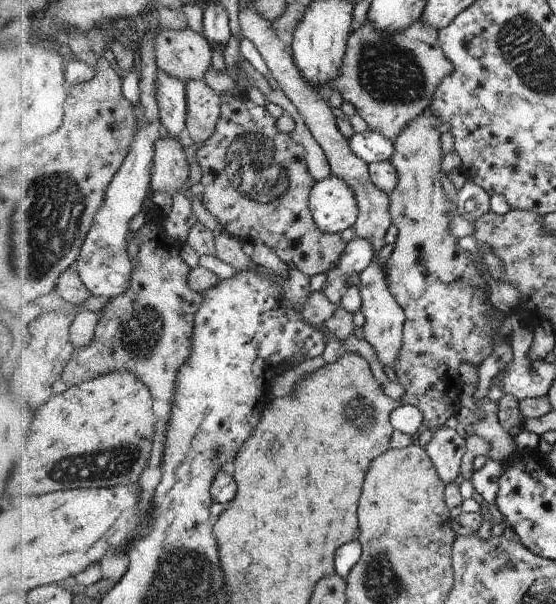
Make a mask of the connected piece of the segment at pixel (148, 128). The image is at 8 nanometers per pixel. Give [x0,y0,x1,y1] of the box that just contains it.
[78,31,164,297]

